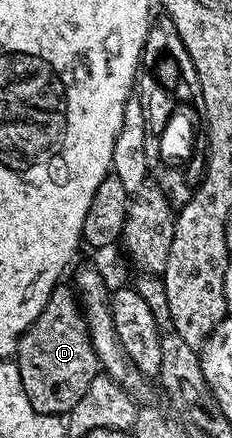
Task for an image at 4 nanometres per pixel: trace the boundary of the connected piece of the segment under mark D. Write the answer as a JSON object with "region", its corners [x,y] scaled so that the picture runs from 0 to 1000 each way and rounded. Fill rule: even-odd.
{"region":[[[302,648],[241,651],[177,719],[159,719],[151,735],[82,772],[73,831],[125,920],[142,920],[164,943],[241,947],[289,947],[332,927],[384,874],[435,852],[375,753],[375,731],[358,726],[336,676]]]}

